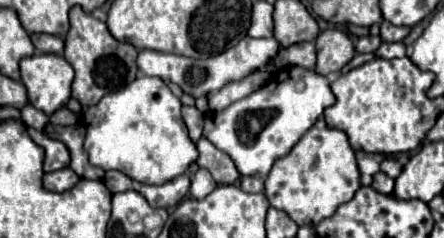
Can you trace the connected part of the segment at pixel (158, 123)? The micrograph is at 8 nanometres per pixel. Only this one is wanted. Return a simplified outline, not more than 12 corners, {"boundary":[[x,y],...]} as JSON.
{"boundary":[[140,75],[80,115],[90,163],[146,185],[198,159],[180,99]]}

